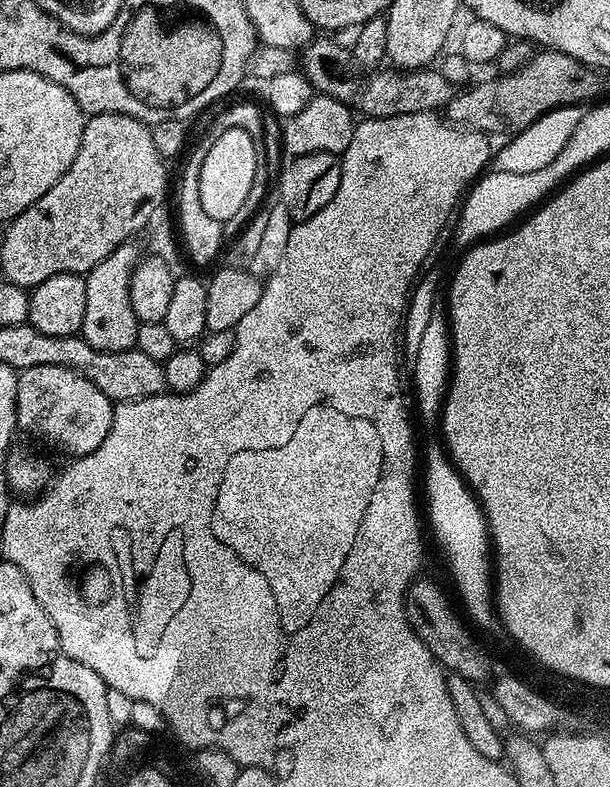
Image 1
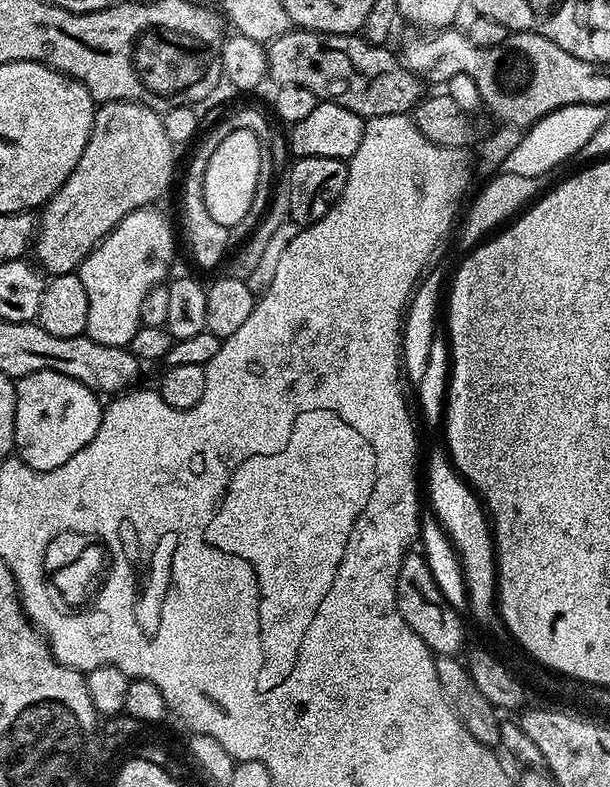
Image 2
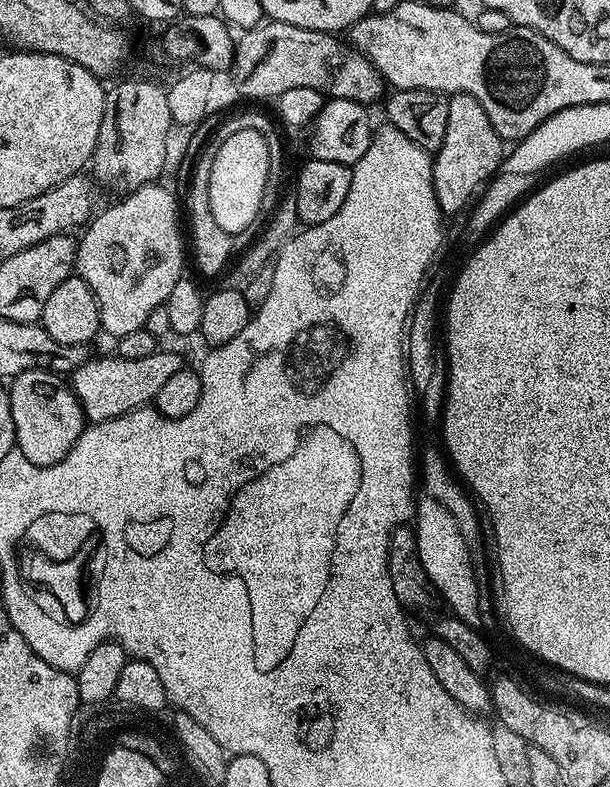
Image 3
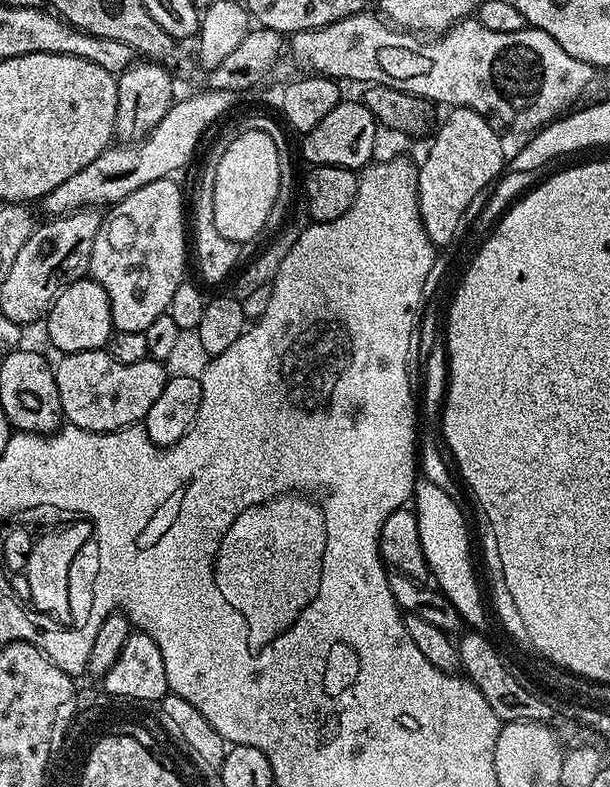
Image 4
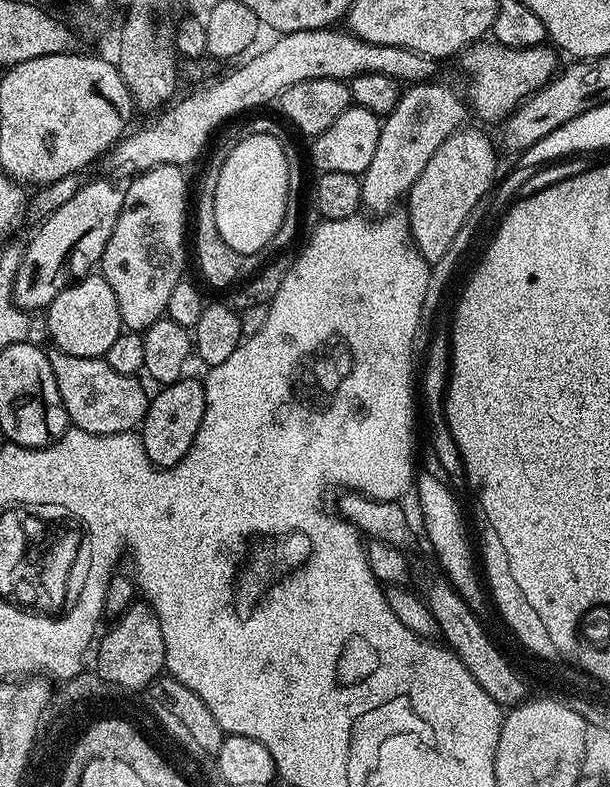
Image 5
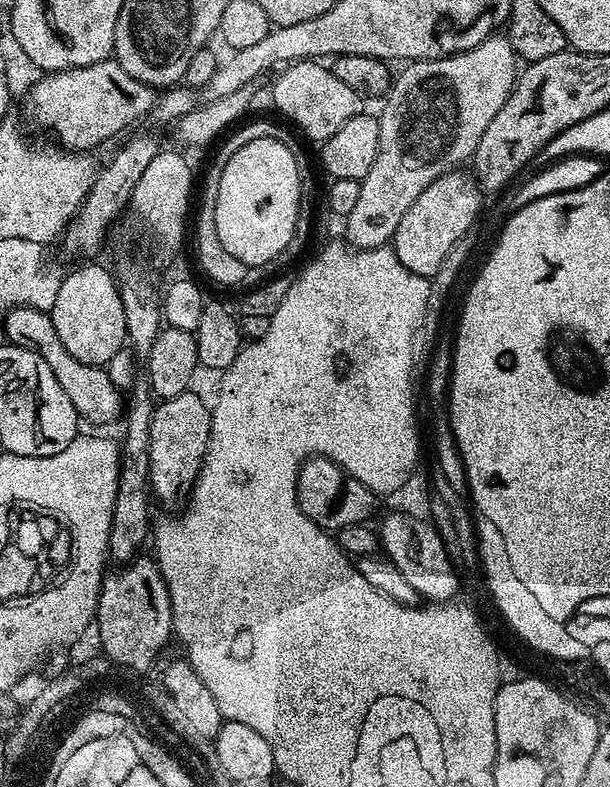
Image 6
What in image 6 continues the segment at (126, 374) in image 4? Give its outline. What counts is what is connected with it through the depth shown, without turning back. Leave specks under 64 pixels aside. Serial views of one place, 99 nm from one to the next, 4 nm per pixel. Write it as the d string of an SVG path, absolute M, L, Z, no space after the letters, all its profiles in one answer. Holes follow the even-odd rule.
M14 308L3 313L4 332L7 343L22 344L40 355L40 360L50 366L54 378L58 378L58 386L70 398L74 410L80 415L81 421L92 424L112 424L121 419L125 407L125 397L110 382L107 371L101 365L78 362L74 354L70 354L62 346L62 338L58 338L58 330L54 330L54 322L47 311L36 308Z

